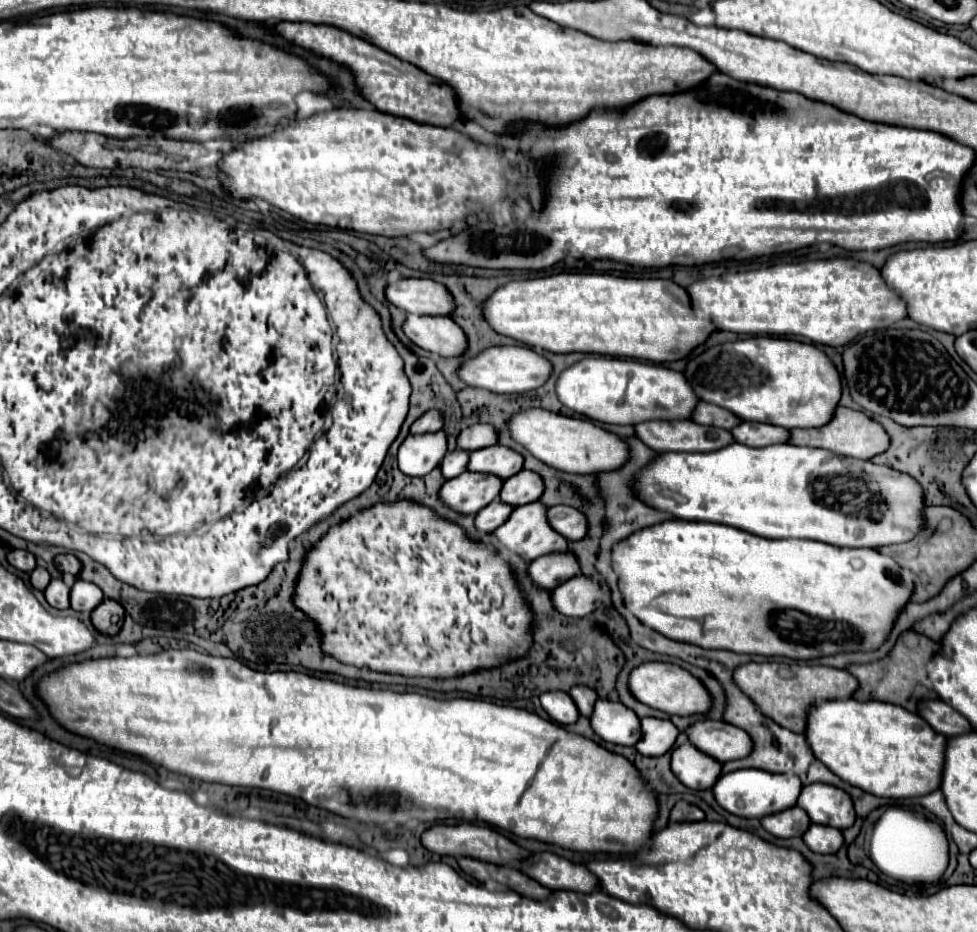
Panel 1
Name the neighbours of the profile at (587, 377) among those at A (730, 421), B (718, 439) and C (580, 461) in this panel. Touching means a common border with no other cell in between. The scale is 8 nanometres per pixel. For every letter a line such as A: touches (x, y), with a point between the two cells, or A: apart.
A: touches (692, 409)
B: touches (661, 419)
C: touches (587, 418)

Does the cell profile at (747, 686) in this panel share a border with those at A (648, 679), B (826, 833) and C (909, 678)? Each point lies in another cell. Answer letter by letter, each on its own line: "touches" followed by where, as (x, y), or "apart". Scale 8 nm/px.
A: apart
B: apart
C: touches (854, 680)

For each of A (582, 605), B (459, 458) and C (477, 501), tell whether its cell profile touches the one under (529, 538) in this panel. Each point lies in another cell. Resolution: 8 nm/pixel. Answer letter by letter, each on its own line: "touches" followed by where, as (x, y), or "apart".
A: apart
B: apart
C: apart

